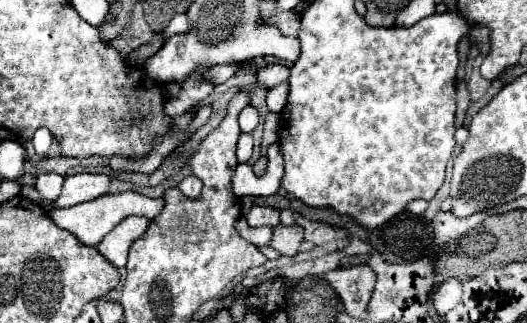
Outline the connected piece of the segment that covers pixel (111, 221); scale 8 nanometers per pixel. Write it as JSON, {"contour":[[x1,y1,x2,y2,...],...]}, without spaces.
{"contour":[[126,191,126,193,118,193,118,195,108,193,108,195,102,195,102,197,88,201,88,203,78,203,78,205,64,207,64,209,52,209,52,221,60,229,74,233,78,237,78,241,82,241,84,245,98,245,126,217,138,215,138,217,154,219,156,215,160,215,162,207,164,207,162,199,150,199,150,197,144,197,144,195,134,193,134,191]]}

